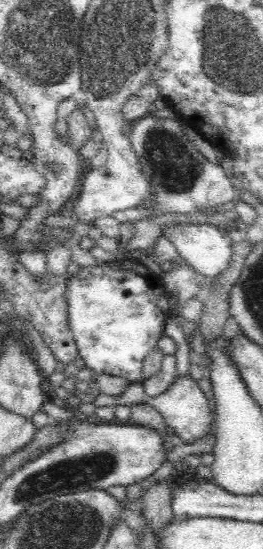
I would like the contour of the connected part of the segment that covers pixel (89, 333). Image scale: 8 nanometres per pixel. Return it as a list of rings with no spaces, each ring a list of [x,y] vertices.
[[[136,259],[98,263],[98,266],[82,267],[80,273],[77,271],[70,275],[65,292],[70,328],[78,354],[85,361],[85,365],[94,370],[95,376],[110,374],[125,378],[131,383],[142,383],[145,380],[144,358],[162,338],[166,320],[171,316],[167,290],[161,284],[161,278]]]

